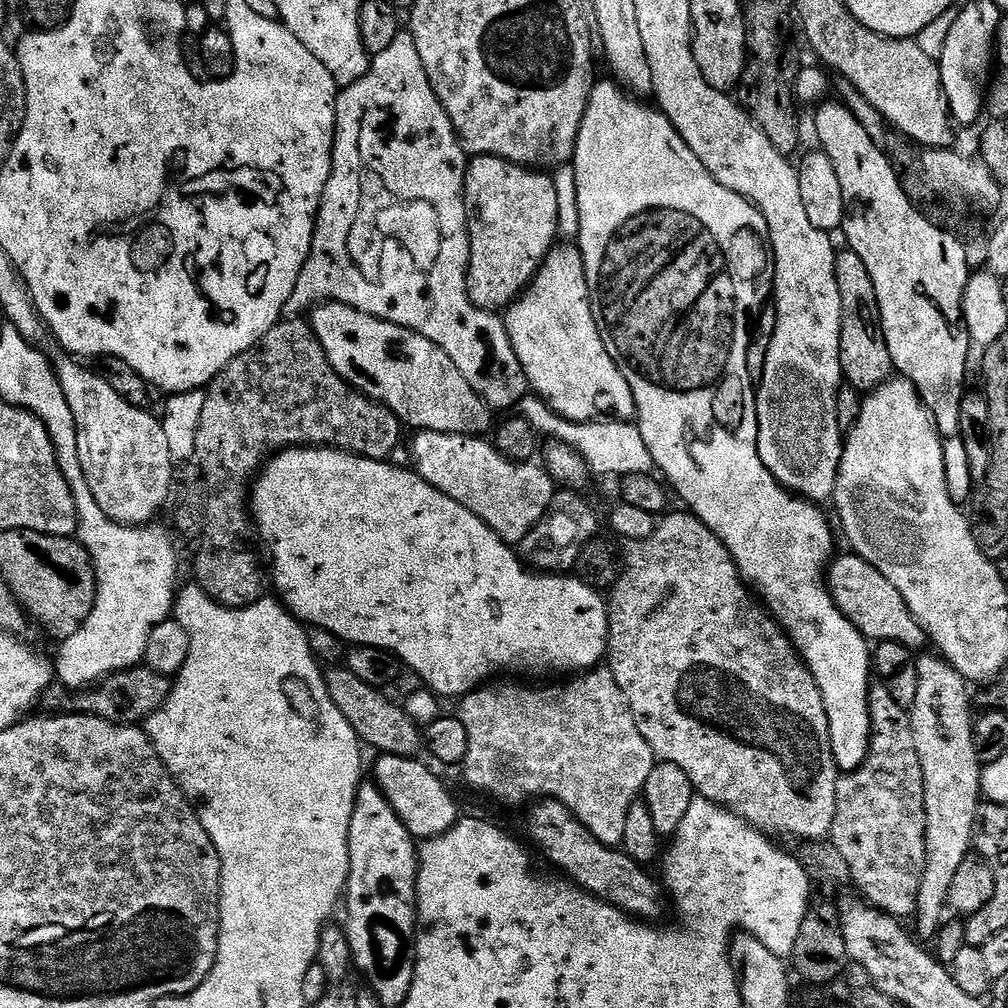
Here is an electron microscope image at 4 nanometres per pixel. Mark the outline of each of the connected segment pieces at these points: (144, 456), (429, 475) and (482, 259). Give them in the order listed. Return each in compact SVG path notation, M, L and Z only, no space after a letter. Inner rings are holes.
M60 354L54 360L56 377L62 386L62 394L66 394L66 402L70 402L70 414L76 423L78 458L82 462L82 474L86 474L86 482L90 486L90 494L94 494L94 502L102 506L102 514L114 522L147 526L157 519L160 508L162 512L167 505L168 492L172 488L174 461L161 421L156 416L152 417L148 408L130 406L130 402L114 394L103 375L92 373L80 364L83 363L79 359L68 354Z
M423 430L417 431L413 436L416 437L413 438L412 444L410 443L410 460L414 465L414 471L426 482L430 482L430 486L442 490L442 494L466 506L470 514L482 518L482 522L486 522L486 526L490 526L507 544L519 545L520 540L526 538L526 534L530 534L534 525L550 511L552 497L556 495L558 488L539 463L510 460L496 449L495 443L488 441L487 444L487 439L475 436Z
M474 156L468 160L468 169L464 175L464 205L468 211L468 241L470 242L470 258L468 259L468 296L476 308L485 312L499 313L507 309L508 305L532 283L536 271L542 266L548 252L558 240L560 227L558 226L558 194L554 190L552 176L540 170L533 170L519 164L511 164L509 160L499 160L497 156Z

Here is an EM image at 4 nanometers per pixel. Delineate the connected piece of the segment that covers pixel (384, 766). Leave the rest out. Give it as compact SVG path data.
M383 754L377 755L375 758L377 760L374 783L382 790L386 802L390 802L394 814L398 814L398 818L404 823L406 830L413 838L420 842L433 840L436 836L444 836L456 825L458 819L456 800L452 797L451 790L423 764L423 759L411 756L385 756Z

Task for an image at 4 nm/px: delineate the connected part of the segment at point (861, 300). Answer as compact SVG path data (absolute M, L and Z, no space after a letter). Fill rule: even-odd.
M851 250L836 253L836 277L838 295L842 298L842 330L840 331L840 361L847 387L861 394L872 392L887 380L893 379L894 369L890 350L886 346L884 331L880 325L878 294L874 294L874 278L866 270L866 262Z

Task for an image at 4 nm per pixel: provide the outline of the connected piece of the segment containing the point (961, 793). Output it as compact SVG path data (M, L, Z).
M939 654L920 656L918 670L918 694L910 710L914 746L918 750L918 762L922 762L924 779L924 809L926 810L926 870L922 870L922 890L918 890L918 902L914 923L921 937L935 937L946 916L950 885L954 873L973 851L976 835L976 811L982 803L980 774L982 765L972 737L974 711L968 701L968 688L964 676Z

